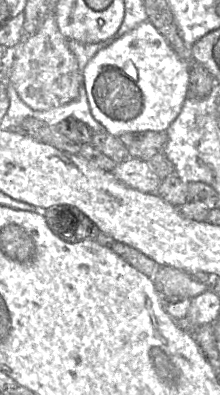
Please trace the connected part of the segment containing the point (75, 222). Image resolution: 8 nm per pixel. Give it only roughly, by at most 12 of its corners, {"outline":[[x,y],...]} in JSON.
{"outline":[[56,205],[43,214],[60,239],[94,239],[100,229],[80,210]]}

